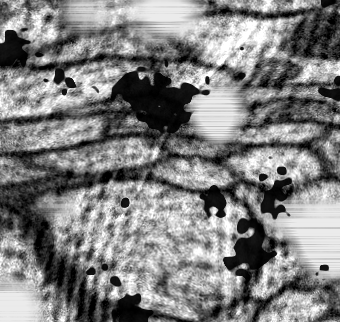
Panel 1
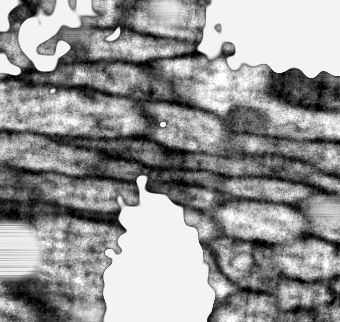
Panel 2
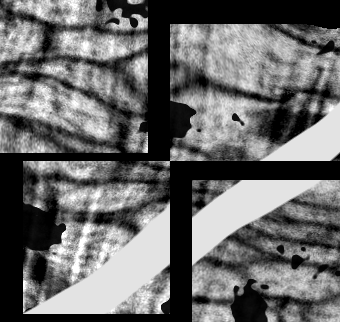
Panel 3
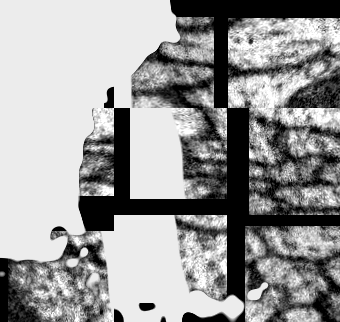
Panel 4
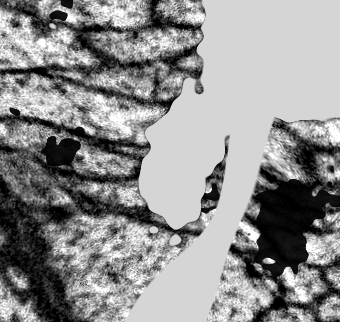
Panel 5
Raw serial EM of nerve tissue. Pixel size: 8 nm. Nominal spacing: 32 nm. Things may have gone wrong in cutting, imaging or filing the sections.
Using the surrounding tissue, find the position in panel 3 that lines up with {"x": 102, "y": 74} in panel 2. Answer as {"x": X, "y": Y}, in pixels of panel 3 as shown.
{"x": 66, "y": 69}

